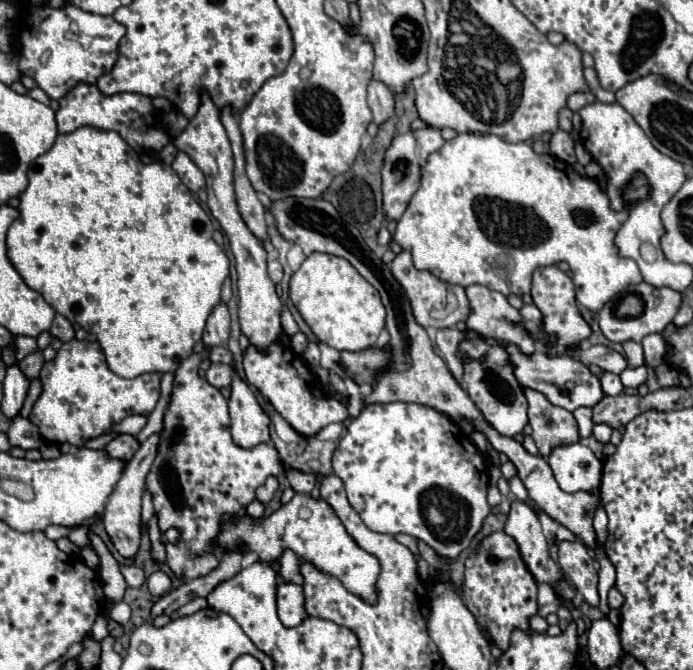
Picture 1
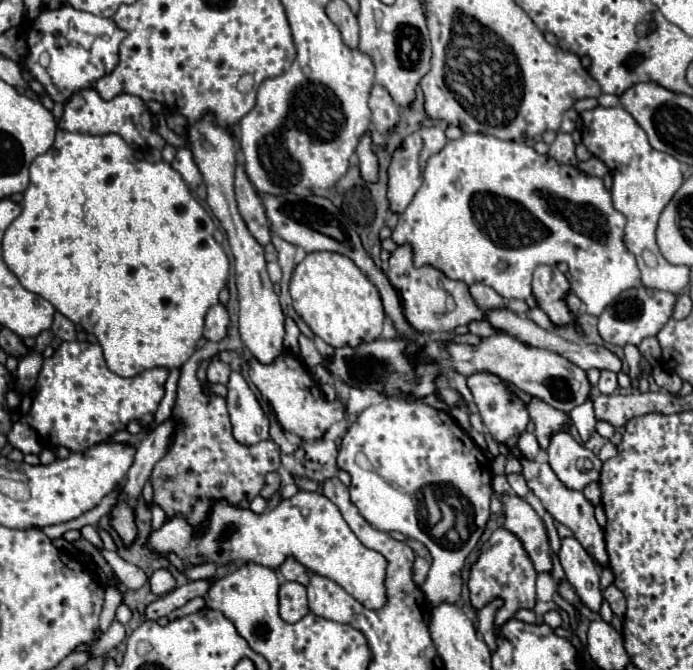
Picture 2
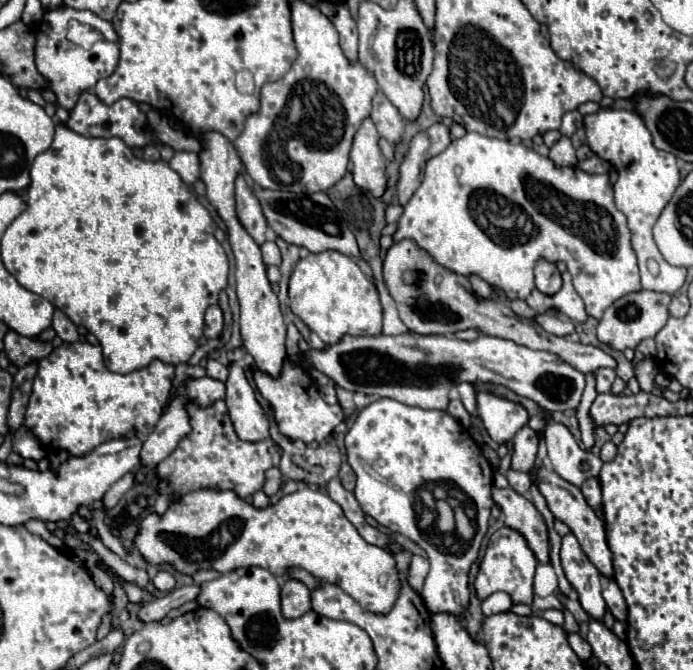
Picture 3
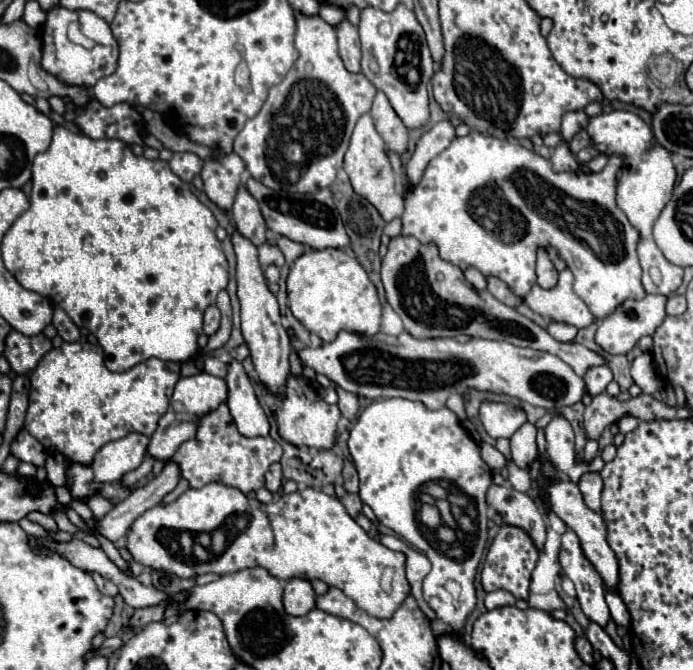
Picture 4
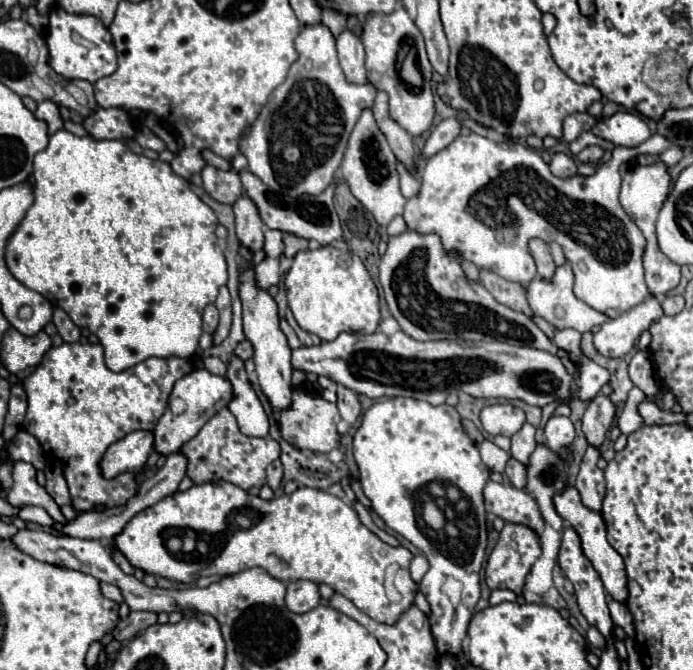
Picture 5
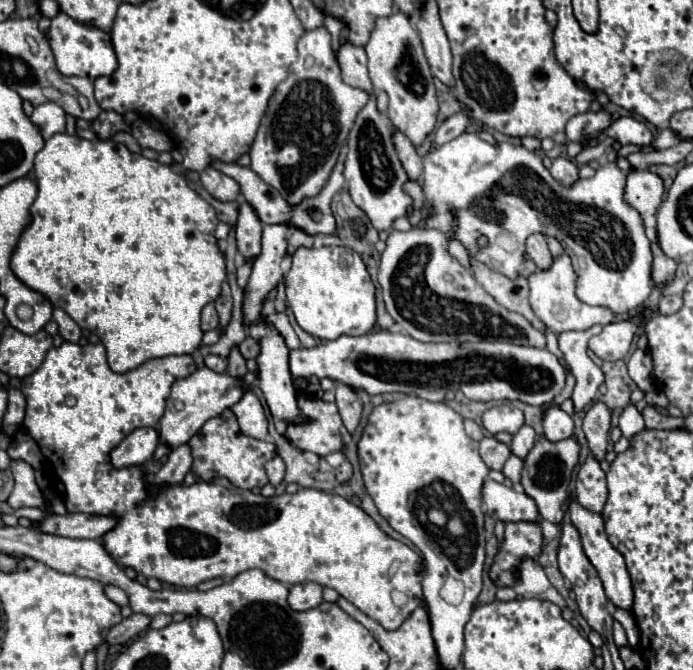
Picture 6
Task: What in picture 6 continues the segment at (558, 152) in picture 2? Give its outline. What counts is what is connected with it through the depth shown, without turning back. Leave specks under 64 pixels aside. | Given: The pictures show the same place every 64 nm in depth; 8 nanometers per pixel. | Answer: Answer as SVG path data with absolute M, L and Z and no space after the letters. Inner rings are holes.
M556 158L552 162L550 174L554 176L554 180L558 180L564 186L572 186L580 178L578 176L578 166L570 158Z

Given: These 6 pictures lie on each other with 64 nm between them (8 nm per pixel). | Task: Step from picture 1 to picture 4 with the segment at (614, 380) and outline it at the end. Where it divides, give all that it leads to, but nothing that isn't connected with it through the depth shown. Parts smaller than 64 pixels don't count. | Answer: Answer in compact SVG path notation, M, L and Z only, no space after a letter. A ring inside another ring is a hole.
M608 366L588 368L588 372L584 374L586 392L588 392L590 396L598 396L598 394L602 394L610 382L612 382L612 372L610 372Z

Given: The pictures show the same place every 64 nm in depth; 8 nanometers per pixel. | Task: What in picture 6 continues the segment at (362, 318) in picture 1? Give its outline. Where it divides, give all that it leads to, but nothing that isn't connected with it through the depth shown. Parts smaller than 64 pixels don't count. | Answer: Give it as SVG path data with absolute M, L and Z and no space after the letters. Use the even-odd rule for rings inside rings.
M346 246L298 248L284 284L288 304L304 332L320 340L336 340L340 336L362 336L374 330L374 284L362 258L354 250Z

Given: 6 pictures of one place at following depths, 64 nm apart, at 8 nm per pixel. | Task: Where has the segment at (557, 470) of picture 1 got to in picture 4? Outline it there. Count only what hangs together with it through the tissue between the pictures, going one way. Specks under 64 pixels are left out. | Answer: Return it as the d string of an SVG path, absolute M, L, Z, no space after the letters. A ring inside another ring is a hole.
M562 416L554 418L546 426L546 452L552 464L564 472L572 482L578 482L584 472L600 472L604 468L604 460L600 456L594 458L592 464L578 462L574 454L574 430L570 422Z

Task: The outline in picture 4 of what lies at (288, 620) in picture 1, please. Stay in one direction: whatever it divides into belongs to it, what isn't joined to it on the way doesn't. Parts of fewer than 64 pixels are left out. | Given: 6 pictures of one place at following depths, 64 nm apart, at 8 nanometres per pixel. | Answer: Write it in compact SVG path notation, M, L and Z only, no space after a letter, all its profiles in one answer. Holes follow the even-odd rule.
M292 578L284 584L284 608L292 616L304 616L316 606L316 592L304 578Z

